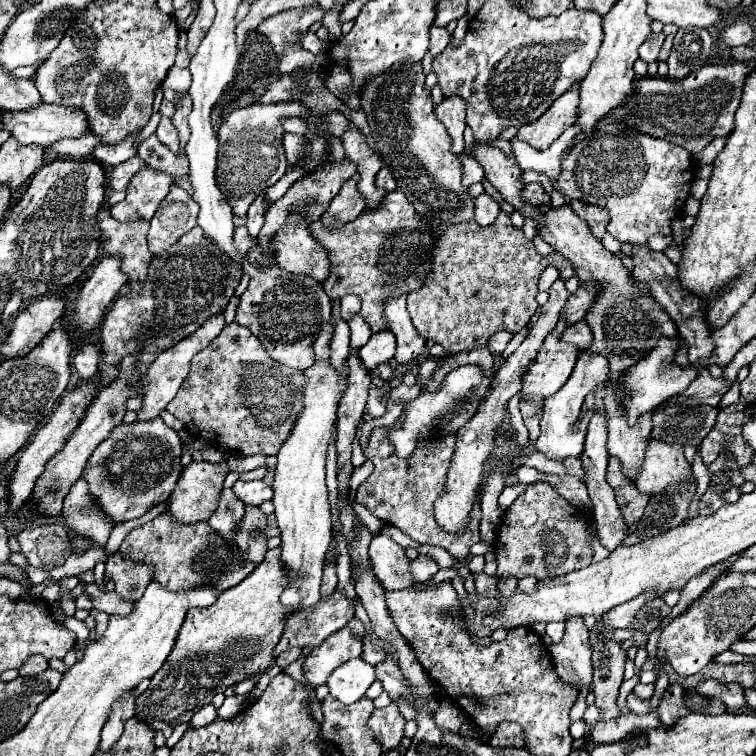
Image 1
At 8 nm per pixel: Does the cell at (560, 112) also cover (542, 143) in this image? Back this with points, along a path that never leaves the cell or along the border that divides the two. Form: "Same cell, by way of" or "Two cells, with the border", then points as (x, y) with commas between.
Same cell, by way of (554, 115)

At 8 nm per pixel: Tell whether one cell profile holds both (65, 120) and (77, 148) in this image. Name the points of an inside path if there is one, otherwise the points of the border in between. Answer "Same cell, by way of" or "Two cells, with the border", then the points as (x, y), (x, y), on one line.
Two cells, with the border (46, 148), (51, 147), (52, 144), (59, 143), (59, 141), (65, 139), (80, 139), (82, 136), (89, 134), (92, 130)

